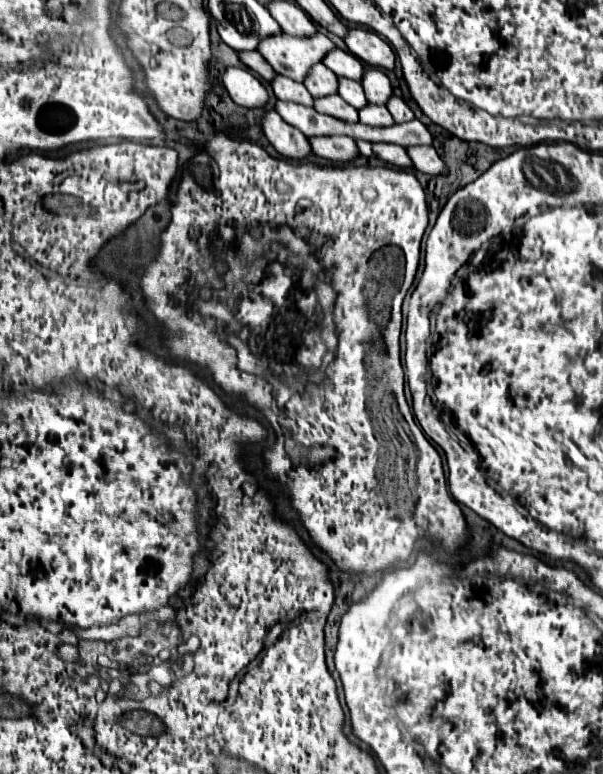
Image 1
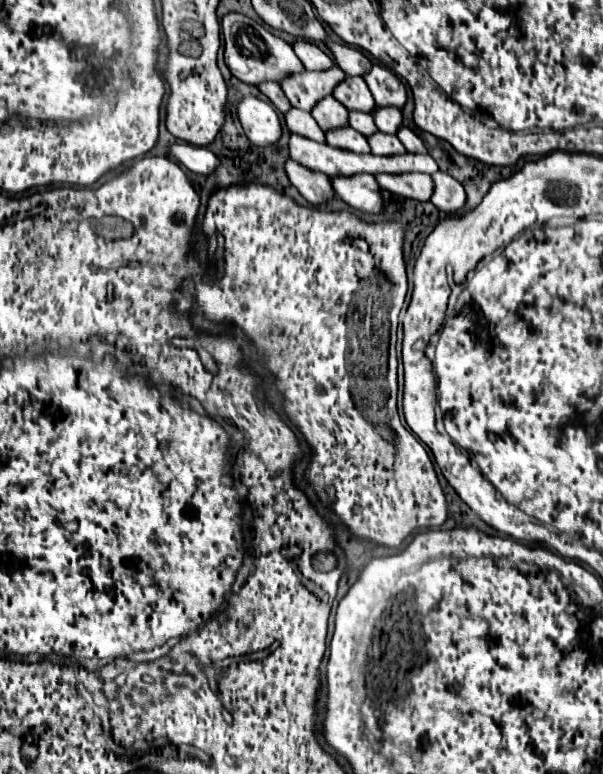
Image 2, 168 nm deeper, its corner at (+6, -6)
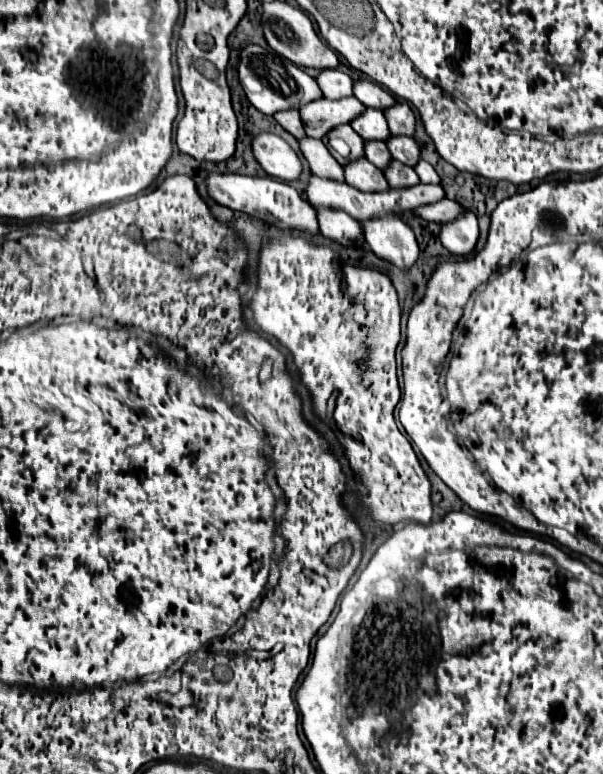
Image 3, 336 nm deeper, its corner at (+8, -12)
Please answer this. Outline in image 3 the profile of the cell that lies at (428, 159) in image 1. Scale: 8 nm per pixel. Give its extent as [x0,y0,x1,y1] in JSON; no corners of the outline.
[441,210,479,256]

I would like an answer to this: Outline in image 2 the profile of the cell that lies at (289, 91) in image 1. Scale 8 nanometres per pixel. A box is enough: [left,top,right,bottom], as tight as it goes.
[285,108,325,142]

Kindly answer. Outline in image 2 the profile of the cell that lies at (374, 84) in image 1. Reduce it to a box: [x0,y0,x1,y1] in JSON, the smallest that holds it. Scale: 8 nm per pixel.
[373,106,401,134]

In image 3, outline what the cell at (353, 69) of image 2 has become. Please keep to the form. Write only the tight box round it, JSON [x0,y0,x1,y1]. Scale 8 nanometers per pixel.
[355,80,395,110]

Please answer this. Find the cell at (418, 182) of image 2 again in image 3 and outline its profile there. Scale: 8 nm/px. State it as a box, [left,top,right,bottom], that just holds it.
[417,198,465,222]

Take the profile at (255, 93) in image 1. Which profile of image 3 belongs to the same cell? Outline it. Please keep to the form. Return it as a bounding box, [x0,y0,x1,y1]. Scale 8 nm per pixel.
[253,134,303,182]

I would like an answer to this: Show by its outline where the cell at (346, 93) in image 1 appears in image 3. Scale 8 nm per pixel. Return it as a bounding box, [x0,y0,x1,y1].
[365,142,393,170]

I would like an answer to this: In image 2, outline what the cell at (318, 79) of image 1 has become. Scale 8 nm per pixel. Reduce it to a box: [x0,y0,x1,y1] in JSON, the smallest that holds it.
[311,96,347,130]

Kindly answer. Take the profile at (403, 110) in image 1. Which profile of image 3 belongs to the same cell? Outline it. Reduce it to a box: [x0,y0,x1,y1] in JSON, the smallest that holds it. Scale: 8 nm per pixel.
[415,160,441,184]

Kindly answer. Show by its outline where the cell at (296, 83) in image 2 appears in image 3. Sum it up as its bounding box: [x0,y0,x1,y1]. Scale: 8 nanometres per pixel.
[301,98,365,140]

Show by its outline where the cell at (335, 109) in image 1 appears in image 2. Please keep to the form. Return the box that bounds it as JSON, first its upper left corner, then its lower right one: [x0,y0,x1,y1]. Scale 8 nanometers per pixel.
[327,126,369,152]

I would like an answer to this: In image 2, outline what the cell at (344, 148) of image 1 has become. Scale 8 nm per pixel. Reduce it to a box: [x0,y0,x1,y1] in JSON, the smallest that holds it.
[331,174,381,212]

